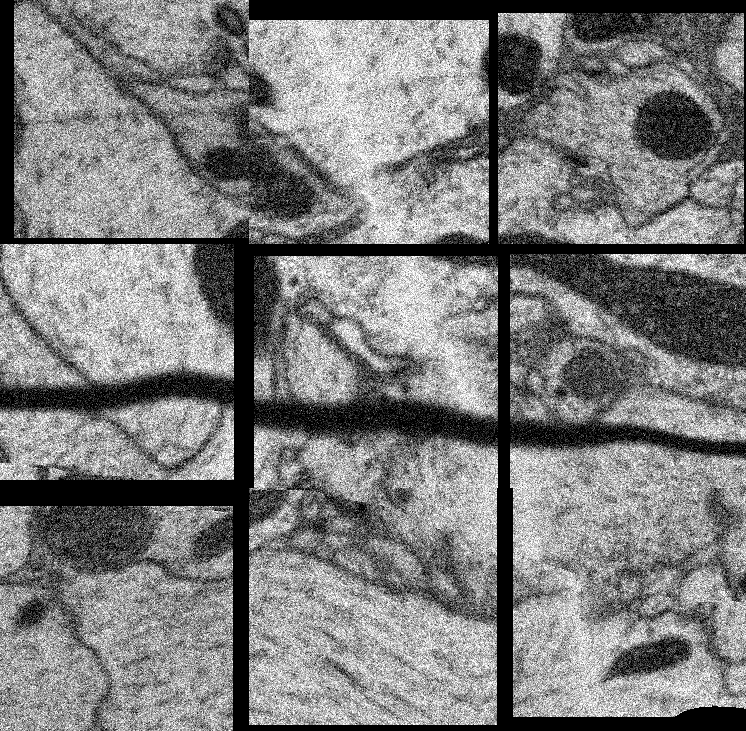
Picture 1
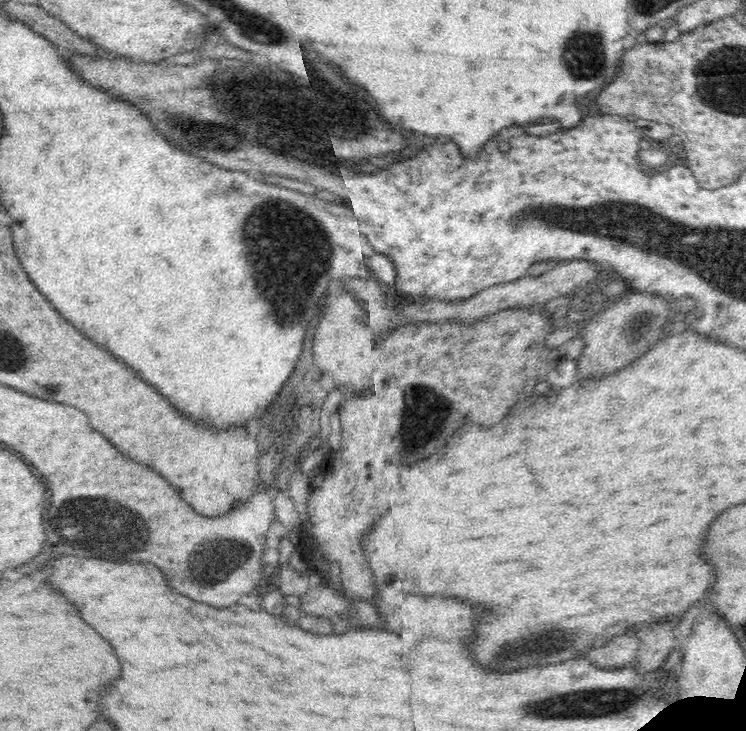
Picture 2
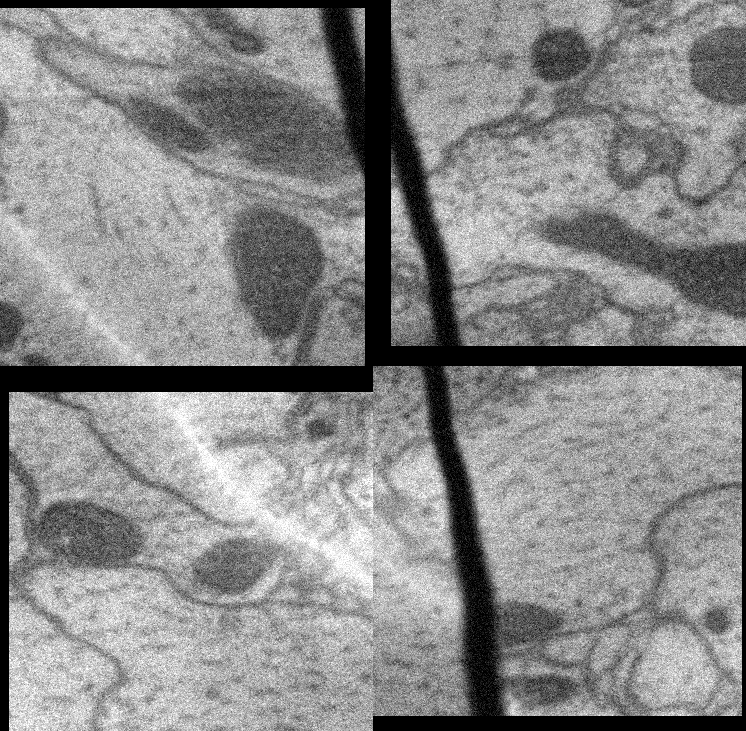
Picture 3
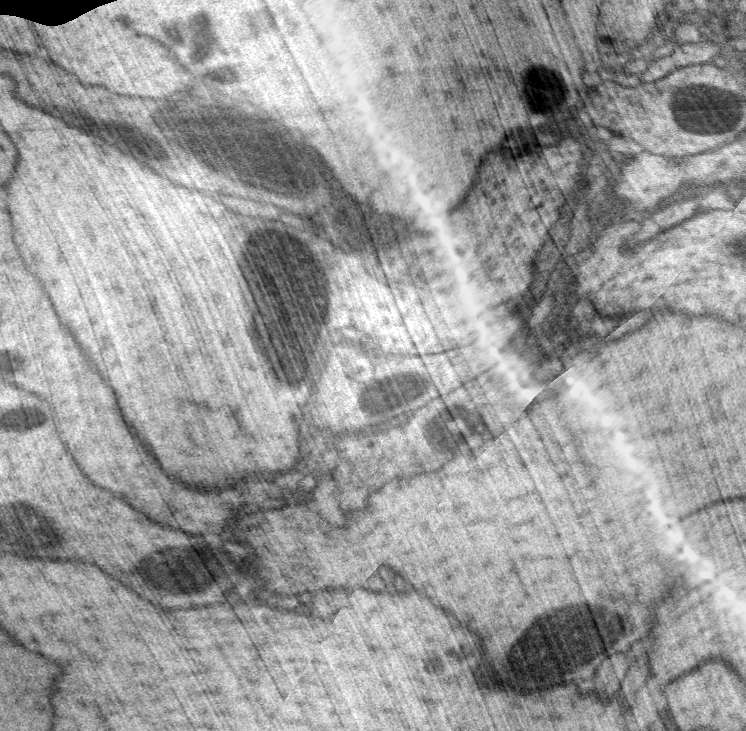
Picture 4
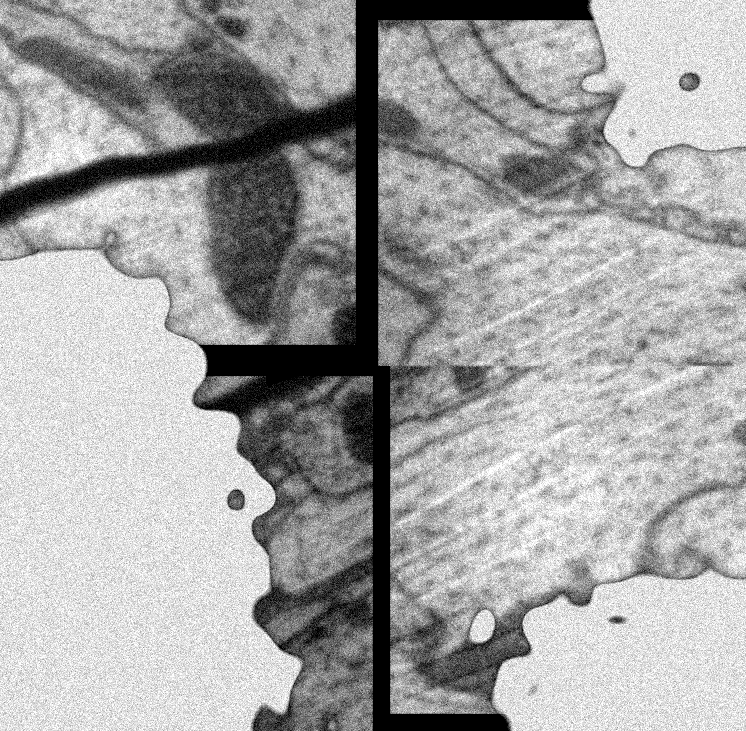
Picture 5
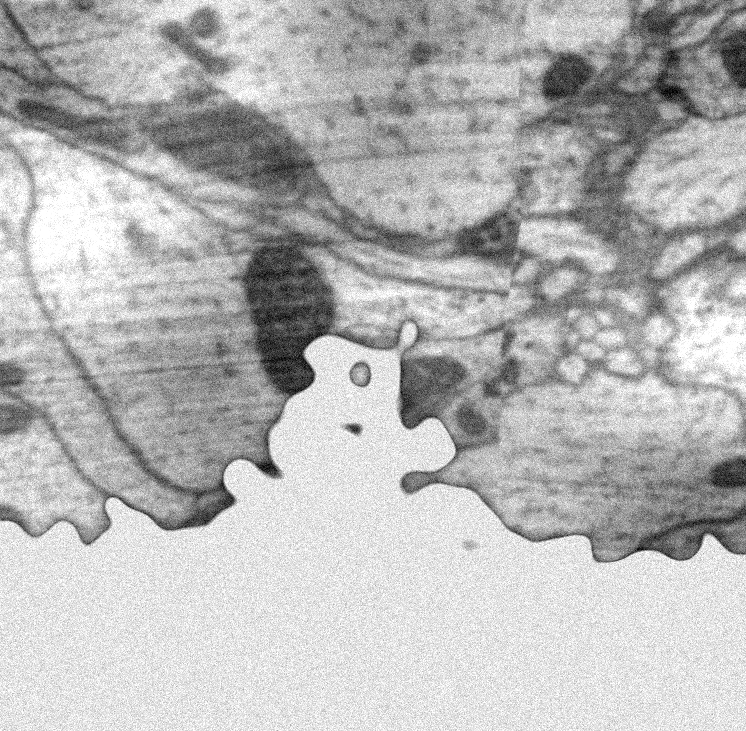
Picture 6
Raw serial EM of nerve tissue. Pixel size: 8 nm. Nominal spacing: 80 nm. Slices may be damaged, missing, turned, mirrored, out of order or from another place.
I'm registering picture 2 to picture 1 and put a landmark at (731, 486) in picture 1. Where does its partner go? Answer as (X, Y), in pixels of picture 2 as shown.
(742, 495)

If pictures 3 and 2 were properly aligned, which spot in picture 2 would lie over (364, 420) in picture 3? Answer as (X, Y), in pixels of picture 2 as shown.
(337, 422)

